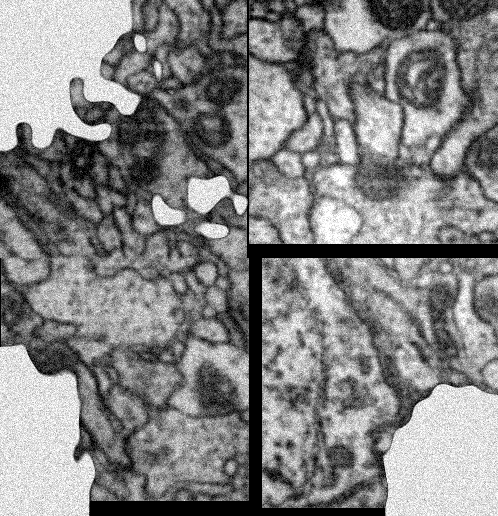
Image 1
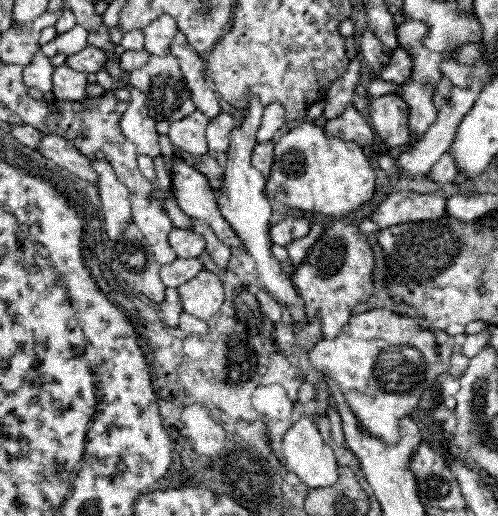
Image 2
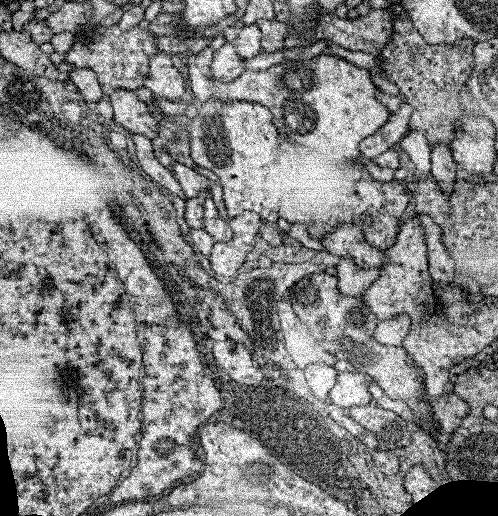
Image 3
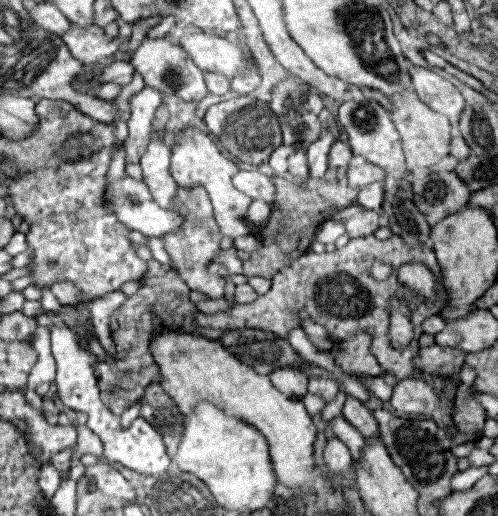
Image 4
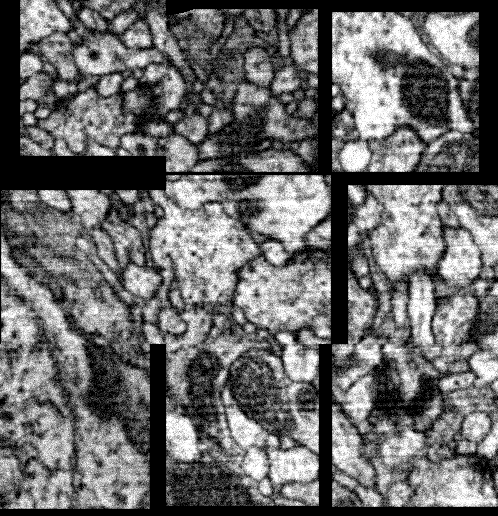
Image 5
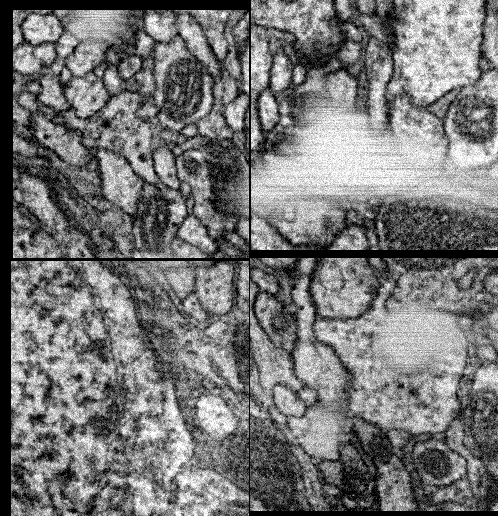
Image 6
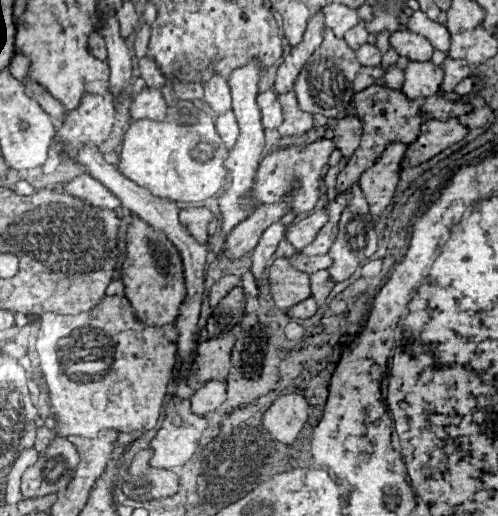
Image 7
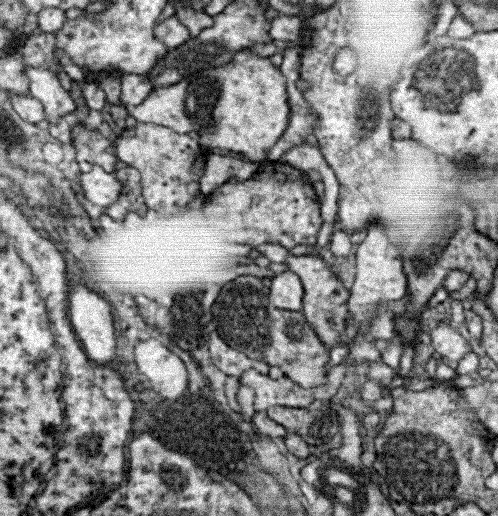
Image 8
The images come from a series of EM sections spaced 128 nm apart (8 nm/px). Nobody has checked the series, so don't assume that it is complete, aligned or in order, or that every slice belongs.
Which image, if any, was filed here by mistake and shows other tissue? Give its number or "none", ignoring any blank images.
4

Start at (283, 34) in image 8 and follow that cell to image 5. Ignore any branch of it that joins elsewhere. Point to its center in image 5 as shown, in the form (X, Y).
(308, 108)

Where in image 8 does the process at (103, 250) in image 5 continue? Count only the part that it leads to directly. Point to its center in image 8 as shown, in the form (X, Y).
(62, 131)

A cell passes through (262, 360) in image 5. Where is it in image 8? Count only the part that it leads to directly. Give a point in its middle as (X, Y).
(247, 322)

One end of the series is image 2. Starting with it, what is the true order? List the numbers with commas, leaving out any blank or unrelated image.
2, 7, 6, 1, 3, 5, 8

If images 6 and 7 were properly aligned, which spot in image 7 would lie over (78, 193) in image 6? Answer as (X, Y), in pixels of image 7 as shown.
(431, 184)

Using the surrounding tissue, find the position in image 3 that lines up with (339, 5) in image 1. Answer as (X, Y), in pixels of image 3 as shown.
(429, 6)

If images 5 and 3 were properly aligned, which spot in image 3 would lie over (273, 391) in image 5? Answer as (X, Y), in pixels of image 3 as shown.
(328, 314)

